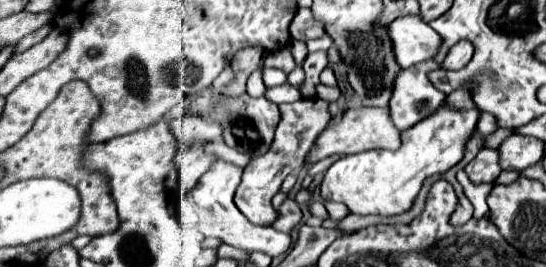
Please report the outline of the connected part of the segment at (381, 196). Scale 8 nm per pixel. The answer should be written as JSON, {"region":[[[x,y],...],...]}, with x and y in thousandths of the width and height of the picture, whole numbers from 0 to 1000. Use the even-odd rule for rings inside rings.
{"region":[[[833,333],[804,416],[738,491],[738,543],[727,566],[665,566],[610,610],[592,663],[588,738],[632,760],[639,798],[650,805],[734,805],[749,790],[782,663],[815,648],[848,596],[852,543],[874,491],[877,431],[881,416],[863,371],[863,333]]]}

